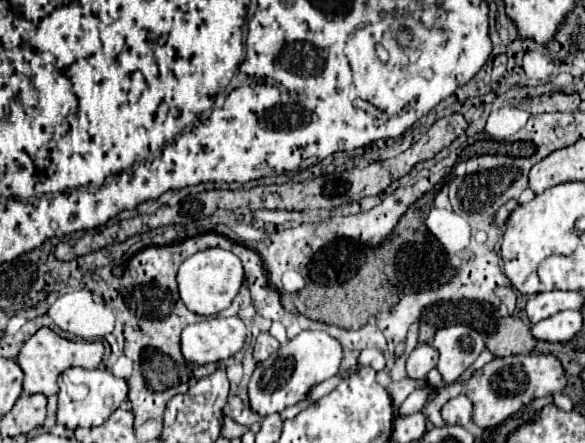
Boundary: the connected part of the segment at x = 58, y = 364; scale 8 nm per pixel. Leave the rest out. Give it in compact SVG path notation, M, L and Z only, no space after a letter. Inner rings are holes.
M43 327L39 329L19 351L17 363L23 369L25 377L23 377L23 393L33 395L33 393L43 393L43 395L55 395L59 391L57 387L57 377L69 369L69 367L83 367L83 369L97 369L101 365L101 357L103 357L103 343L101 341L83 341L83 343L75 343L75 341L67 341L63 337L59 337L57 333L53 333L51 329Z

